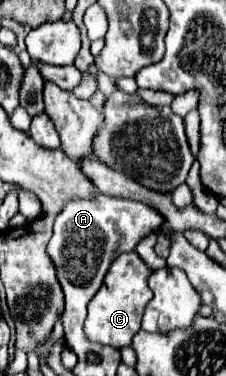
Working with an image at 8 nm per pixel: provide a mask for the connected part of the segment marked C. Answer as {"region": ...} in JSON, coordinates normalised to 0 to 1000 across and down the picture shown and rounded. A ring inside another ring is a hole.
{"region":[[[562,670],[491,702],[456,766],[412,787],[394,809],[394,835],[376,851],[376,888],[403,910],[429,915],[482,915],[500,926],[553,926],[580,915],[588,894],[624,878],[624,840],[650,814],[650,803],[677,793],[677,777],[650,761],[650,739],[668,729],[668,713],[615,686],[606,670]]]}

